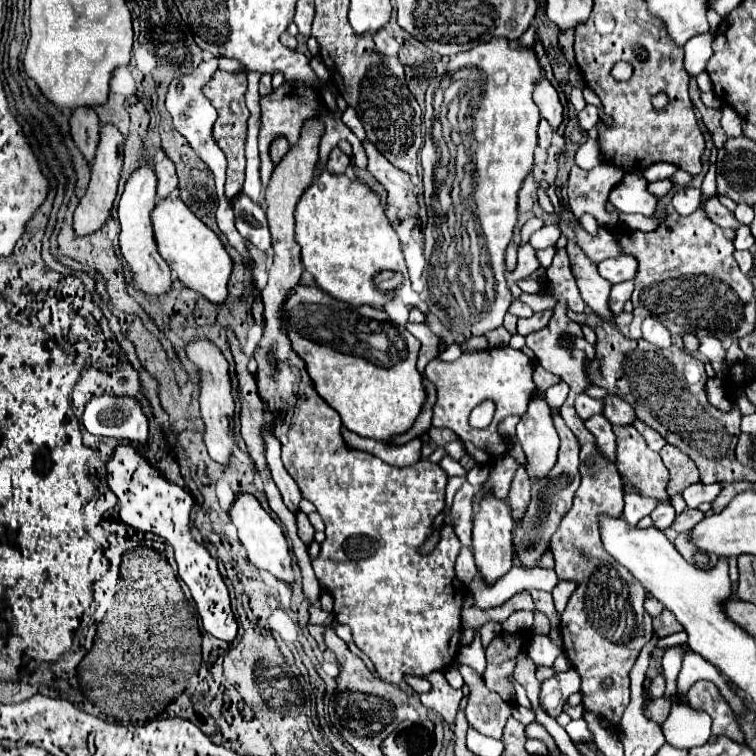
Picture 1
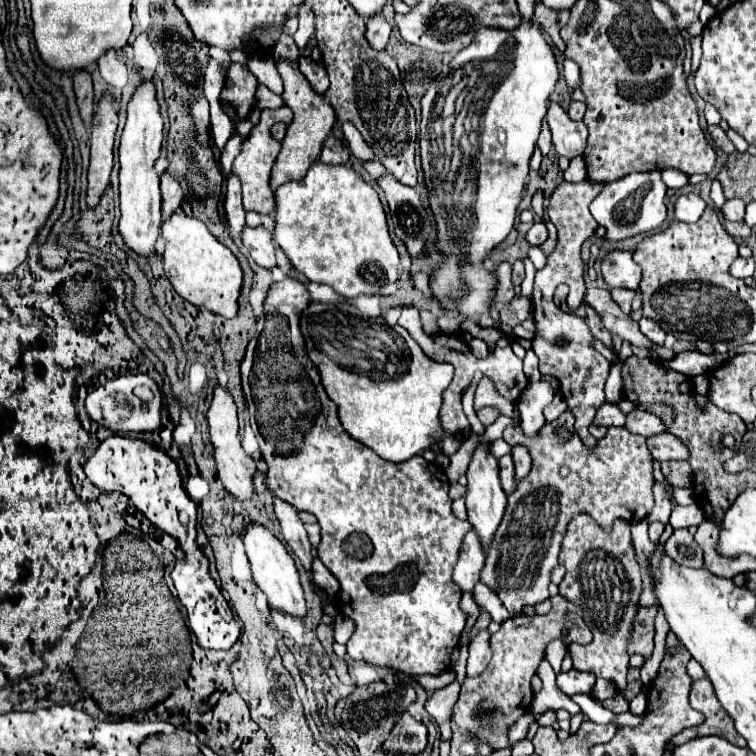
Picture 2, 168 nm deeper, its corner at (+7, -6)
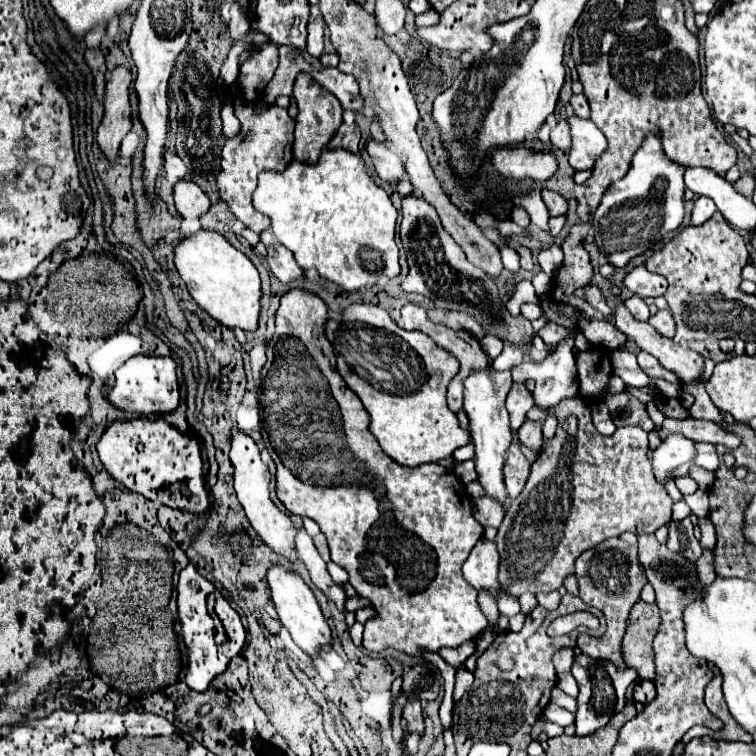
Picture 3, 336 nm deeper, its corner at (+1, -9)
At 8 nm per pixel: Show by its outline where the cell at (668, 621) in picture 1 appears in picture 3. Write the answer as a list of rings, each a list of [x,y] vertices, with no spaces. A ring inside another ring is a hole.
[[[643,600],[636,602],[628,618],[622,652],[626,664],[630,668],[636,668],[640,678],[654,680],[656,676],[652,638],[656,636],[658,626],[660,626],[660,614],[657,605],[648,604]]]

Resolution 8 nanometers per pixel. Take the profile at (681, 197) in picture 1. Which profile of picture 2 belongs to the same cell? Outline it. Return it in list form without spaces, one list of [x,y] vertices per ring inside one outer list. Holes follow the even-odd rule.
[[[686,193],[678,197],[676,207],[674,207],[674,217],[684,223],[696,223],[702,217],[704,209],[706,209],[706,203],[700,195]]]

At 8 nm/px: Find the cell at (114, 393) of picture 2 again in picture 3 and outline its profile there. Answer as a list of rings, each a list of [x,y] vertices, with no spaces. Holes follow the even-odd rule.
[[[134,356],[128,362],[124,362],[116,370],[116,386],[108,394],[108,402],[128,414],[136,414],[140,418],[144,416],[164,416],[176,410],[180,400],[180,388],[176,380],[176,362],[156,356]]]

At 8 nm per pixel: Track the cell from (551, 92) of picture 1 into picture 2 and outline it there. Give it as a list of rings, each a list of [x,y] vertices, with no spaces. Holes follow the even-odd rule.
[[[548,103],[546,117],[552,131],[556,153],[566,159],[584,155],[586,139],[588,139],[588,127],[584,125],[584,121],[572,121],[568,113],[556,103]]]

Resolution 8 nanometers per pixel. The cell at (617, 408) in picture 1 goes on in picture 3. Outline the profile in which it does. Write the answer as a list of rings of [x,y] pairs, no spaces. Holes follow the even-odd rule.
[[[664,418],[662,428],[658,430],[658,436],[664,440],[668,434],[684,434],[686,438],[692,438],[694,442],[710,442],[710,444],[724,444],[728,448],[740,446],[740,438],[722,430],[714,422],[708,420],[696,420],[696,418],[686,418],[686,420],[676,420],[676,418]]]

